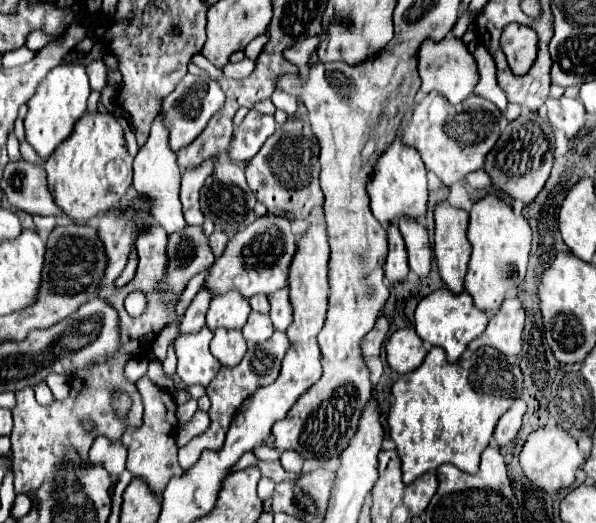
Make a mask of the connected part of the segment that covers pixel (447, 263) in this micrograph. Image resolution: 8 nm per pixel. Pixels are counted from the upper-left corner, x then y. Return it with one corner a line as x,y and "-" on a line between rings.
447,202
435,204
435,236
433,254
441,280
455,294
463,290
463,278
471,256
471,244
467,240
469,214
461,208
453,208

